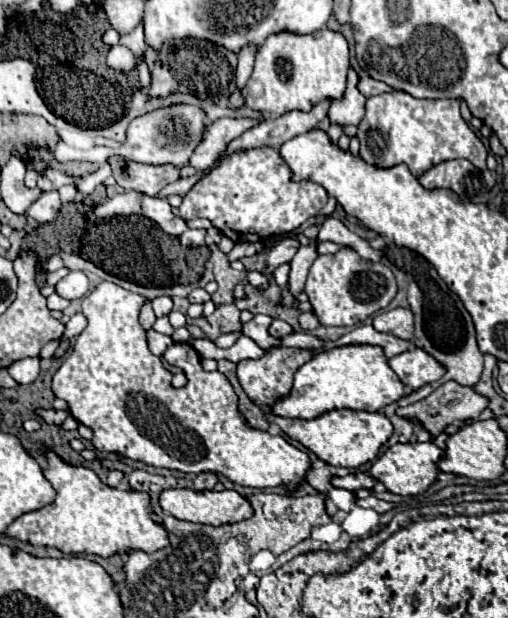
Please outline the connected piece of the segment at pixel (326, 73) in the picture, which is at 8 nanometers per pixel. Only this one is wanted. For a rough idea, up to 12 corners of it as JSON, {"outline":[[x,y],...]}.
{"outline":[[272,35],[242,97],[268,115],[344,97],[348,43]]}

